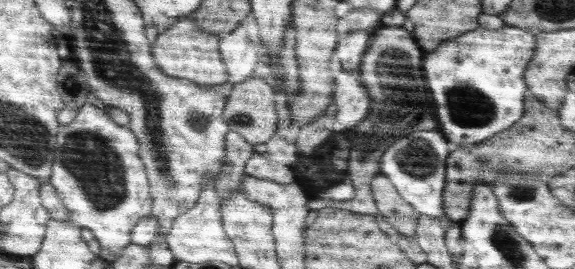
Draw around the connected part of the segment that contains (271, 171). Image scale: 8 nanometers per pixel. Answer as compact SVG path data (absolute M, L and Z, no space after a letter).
M253 153L246 162L244 172L258 179L270 180L284 185L295 181L292 167L271 160L267 153Z

